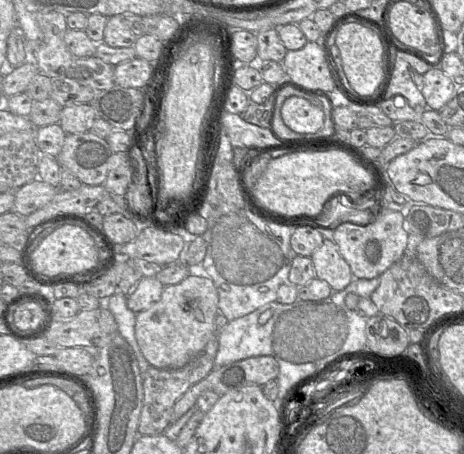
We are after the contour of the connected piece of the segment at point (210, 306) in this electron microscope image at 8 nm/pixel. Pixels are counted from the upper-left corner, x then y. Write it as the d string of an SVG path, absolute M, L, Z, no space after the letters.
M189 274L178 284L164 286L159 301L136 313L135 337L150 365L179 369L202 353L210 338L216 336L218 302L217 290L209 276Z

